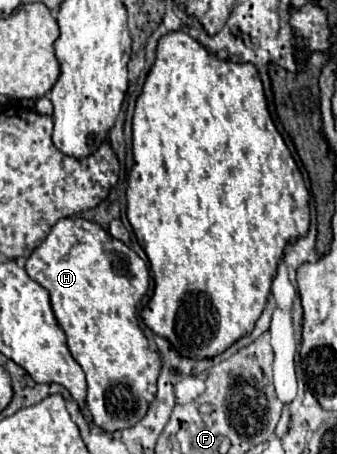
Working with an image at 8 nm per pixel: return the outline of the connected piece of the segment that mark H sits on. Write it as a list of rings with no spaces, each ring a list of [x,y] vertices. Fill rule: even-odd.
[[[64,218],[48,234],[48,238],[26,260],[28,276],[50,294],[52,312],[66,332],[68,348],[82,366],[88,380],[86,406],[98,428],[116,432],[138,424],[156,396],[156,380],[162,368],[158,350],[150,350],[148,338],[138,324],[138,304],[150,288],[150,274],[144,260],[124,242],[112,238],[98,224],[84,218]]]

